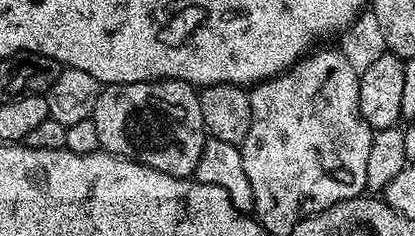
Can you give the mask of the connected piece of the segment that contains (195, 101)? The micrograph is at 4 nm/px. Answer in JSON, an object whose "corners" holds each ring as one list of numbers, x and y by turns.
{"corners":[[143,81,142,83,126,83,125,85,105,85,98,95,98,103,94,103,94,111,91,118,94,127,98,130,98,143,100,149,106,153,112,153,115,157,124,157,128,161,137,161,146,167,154,167,154,171,162,171,166,175,175,177,192,177,198,167,198,159,202,155,202,147,206,140,206,130,202,123,202,107,200,106,200,94,187,81]]}

